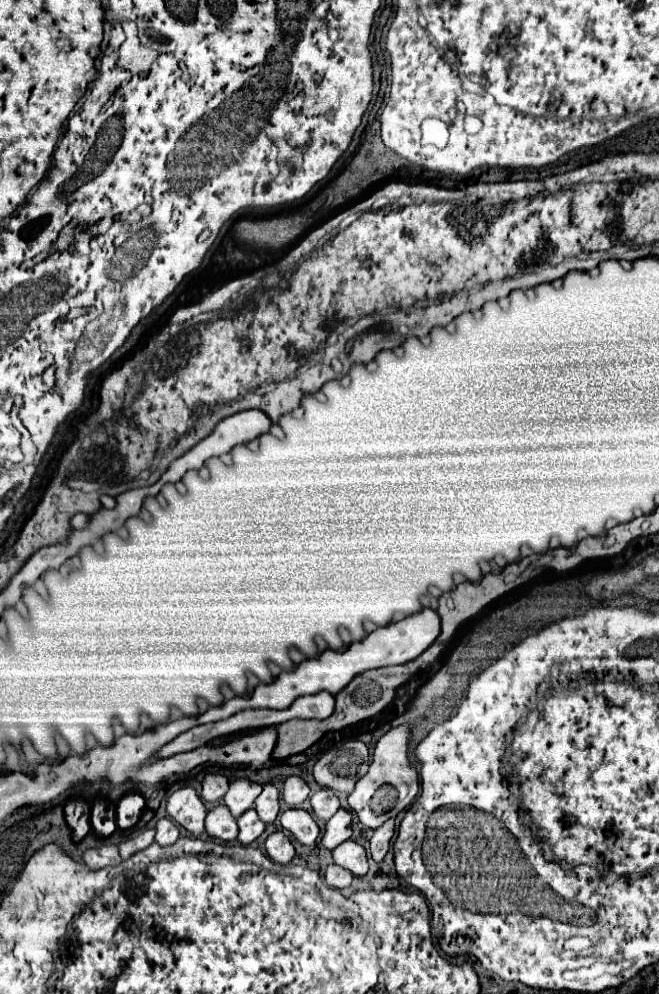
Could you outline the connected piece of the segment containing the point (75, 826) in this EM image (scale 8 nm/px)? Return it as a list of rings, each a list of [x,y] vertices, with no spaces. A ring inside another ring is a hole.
[[[82,799],[70,801],[64,807],[64,815],[66,815],[66,823],[72,831],[72,841],[80,843],[86,837],[86,833],[90,831],[90,803],[82,801]]]

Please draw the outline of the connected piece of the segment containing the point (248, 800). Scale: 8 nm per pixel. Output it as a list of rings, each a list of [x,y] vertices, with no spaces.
[[[234,779],[230,783],[228,793],[224,795],[224,803],[230,809],[230,813],[238,819],[244,811],[248,811],[254,805],[260,791],[262,791],[262,785],[258,783],[252,783],[248,779]]]

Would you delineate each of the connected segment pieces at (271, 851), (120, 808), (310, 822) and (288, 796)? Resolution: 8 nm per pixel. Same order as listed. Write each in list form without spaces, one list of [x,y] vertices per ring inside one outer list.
[[[276,831],[272,835],[268,835],[266,839],[266,853],[272,861],[280,863],[280,865],[286,865],[294,859],[294,845],[290,843],[290,839],[282,833],[282,831]]]
[[[128,793],[120,799],[120,803],[116,805],[116,823],[118,823],[118,829],[126,831],[130,827],[134,827],[140,819],[144,811],[144,799],[142,795],[138,793]]]
[[[288,809],[280,817],[282,827],[294,835],[294,839],[302,845],[312,845],[320,833],[314,817],[304,809]]]
[[[296,775],[286,777],[284,789],[282,789],[282,801],[286,801],[292,807],[296,807],[304,799],[308,799],[308,797],[310,797],[310,789],[308,789],[308,785],[300,777],[296,777]]]

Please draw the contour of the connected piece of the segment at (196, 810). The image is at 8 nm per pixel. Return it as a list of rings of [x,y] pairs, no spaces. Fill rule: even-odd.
[[[182,787],[174,791],[168,799],[166,811],[190,835],[200,837],[204,833],[206,807],[204,807],[204,801],[198,797],[198,793],[192,787]]]

